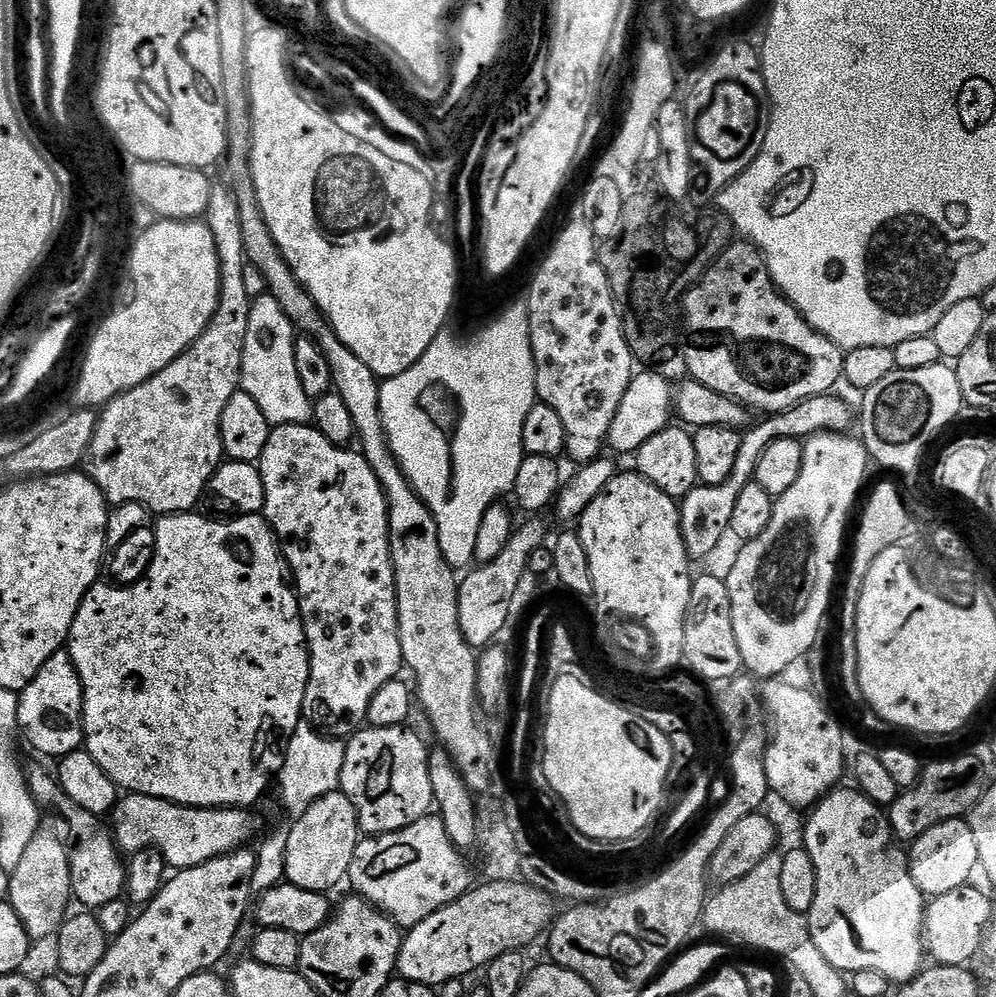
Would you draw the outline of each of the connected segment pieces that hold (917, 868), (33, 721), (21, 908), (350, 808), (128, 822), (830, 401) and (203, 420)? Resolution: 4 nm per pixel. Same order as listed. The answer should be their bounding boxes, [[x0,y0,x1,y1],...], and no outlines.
[[908,818,979,898],[16,650,84,758],[7,826,73,941],[284,790,361,893],[114,792,260,870],[679,394,854,561],[86,182,254,514]]

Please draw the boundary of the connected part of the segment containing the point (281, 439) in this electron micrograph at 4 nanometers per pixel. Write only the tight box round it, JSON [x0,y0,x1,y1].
[258,423,405,738]

